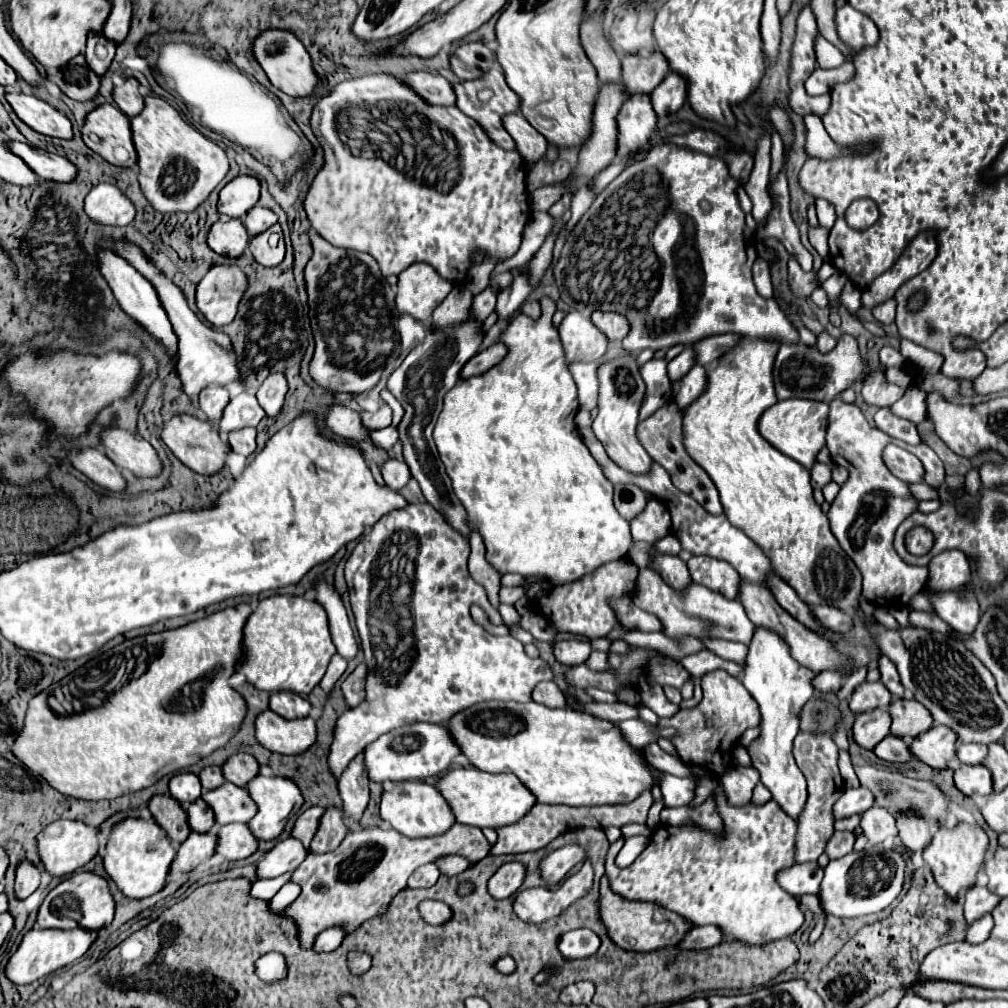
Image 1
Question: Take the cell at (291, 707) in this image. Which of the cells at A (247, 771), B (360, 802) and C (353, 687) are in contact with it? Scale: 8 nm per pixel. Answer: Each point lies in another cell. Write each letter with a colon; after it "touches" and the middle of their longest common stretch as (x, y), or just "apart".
A: apart
B: apart
C: apart

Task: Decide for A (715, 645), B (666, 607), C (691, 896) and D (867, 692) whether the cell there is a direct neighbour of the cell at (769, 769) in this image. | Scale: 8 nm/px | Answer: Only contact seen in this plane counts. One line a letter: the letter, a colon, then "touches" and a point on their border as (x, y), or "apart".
A: touches (746, 656)
B: touches (751, 635)
C: touches (783, 811)
D: apart

